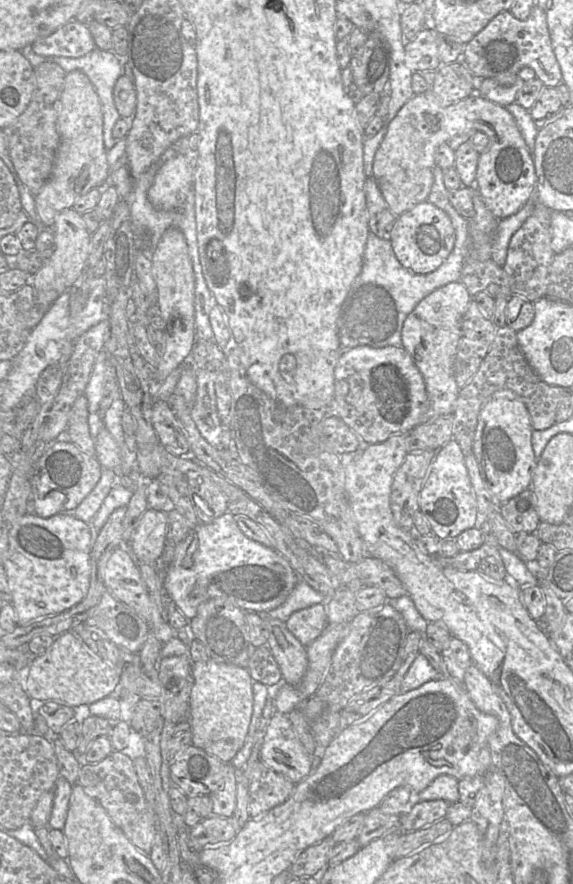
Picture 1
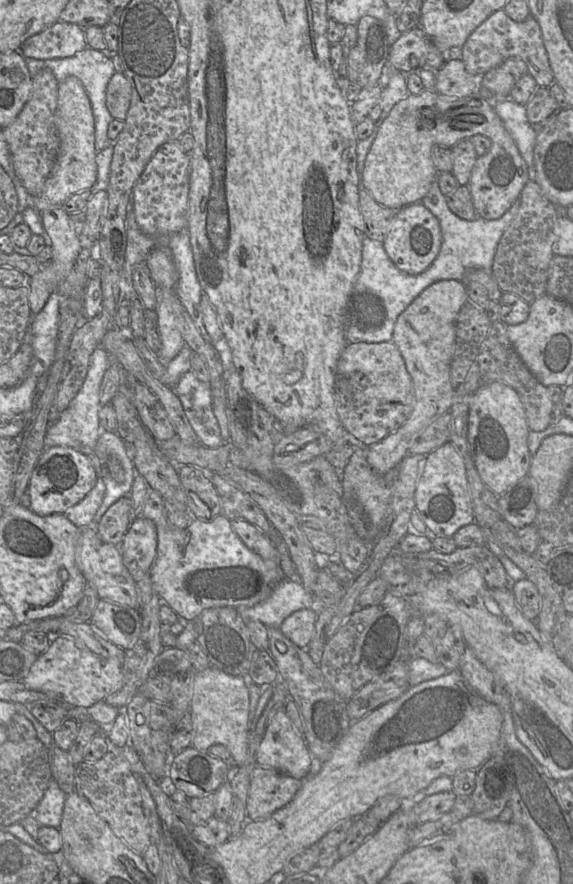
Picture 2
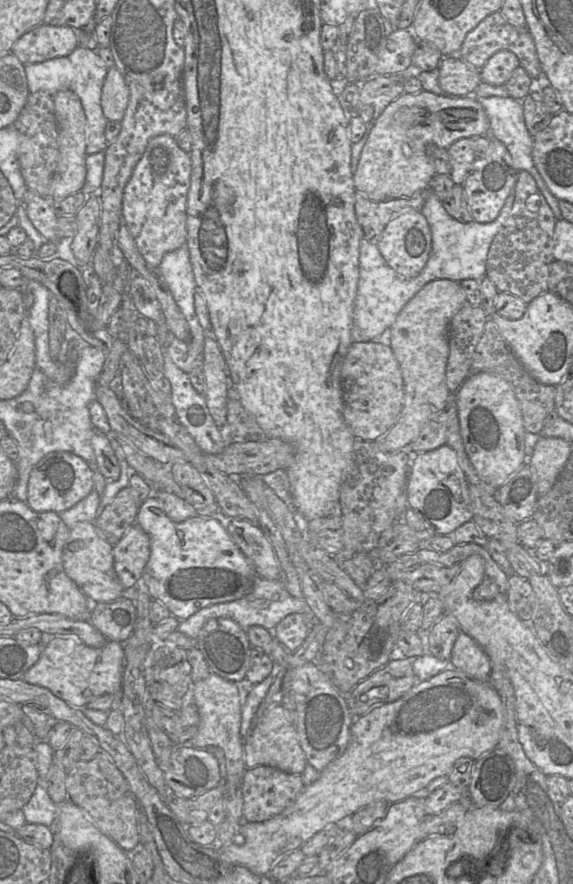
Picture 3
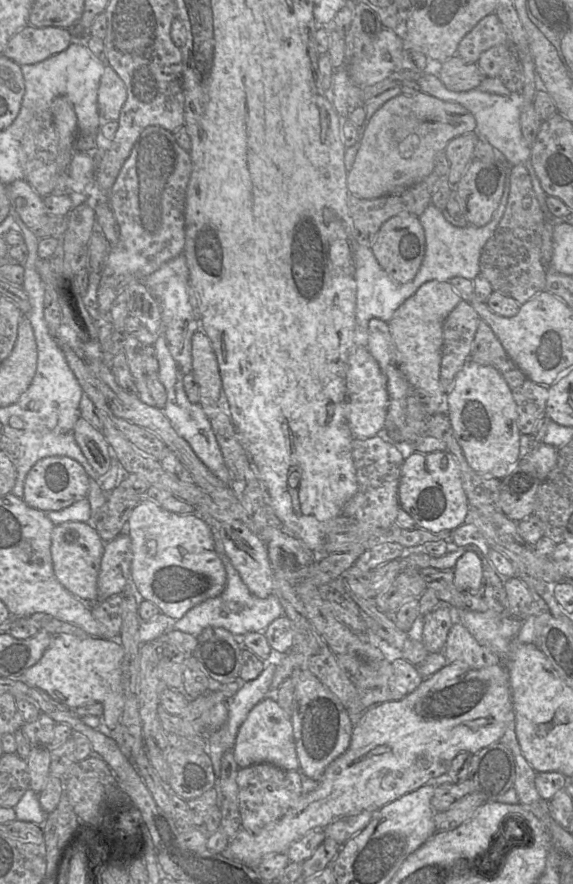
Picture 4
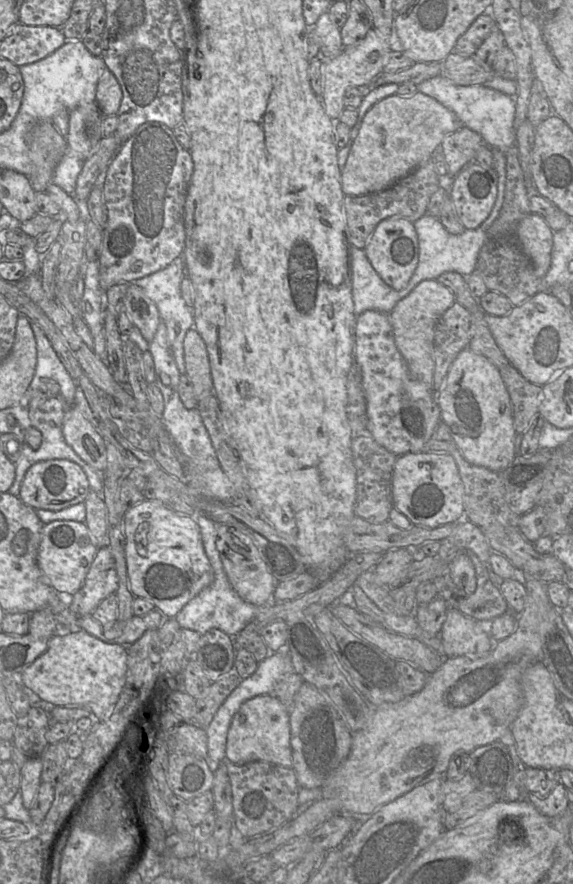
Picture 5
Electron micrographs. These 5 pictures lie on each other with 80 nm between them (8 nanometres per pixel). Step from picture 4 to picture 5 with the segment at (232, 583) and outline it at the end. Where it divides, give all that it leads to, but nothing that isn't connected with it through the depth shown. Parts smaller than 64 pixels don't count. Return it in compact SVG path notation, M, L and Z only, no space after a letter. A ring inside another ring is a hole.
M196 514L195 520L200 528L201 538L206 556L213 569L214 581L201 590L176 615L179 626L203 635L212 628L217 628L230 637L236 636L262 610L263 606L247 603L231 587L224 572L219 553L216 548L217 523L205 515Z

